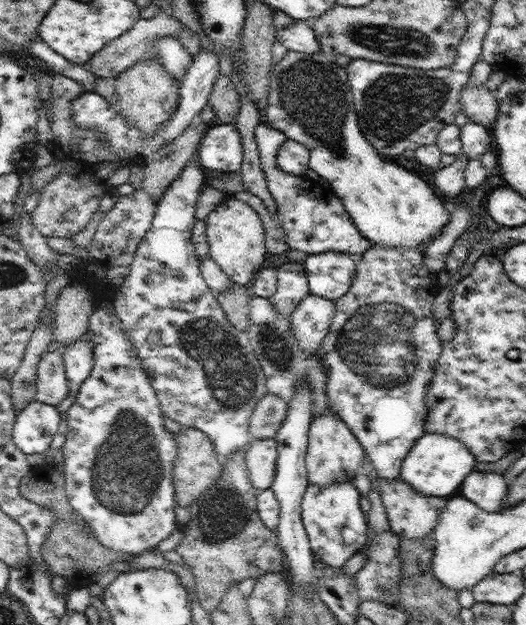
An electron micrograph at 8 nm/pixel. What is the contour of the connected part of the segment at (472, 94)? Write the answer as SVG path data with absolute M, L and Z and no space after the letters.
M485 84L475 85L475 87L465 85L461 93L461 104L463 104L463 113L470 121L488 128L492 127L498 114L498 99Z

